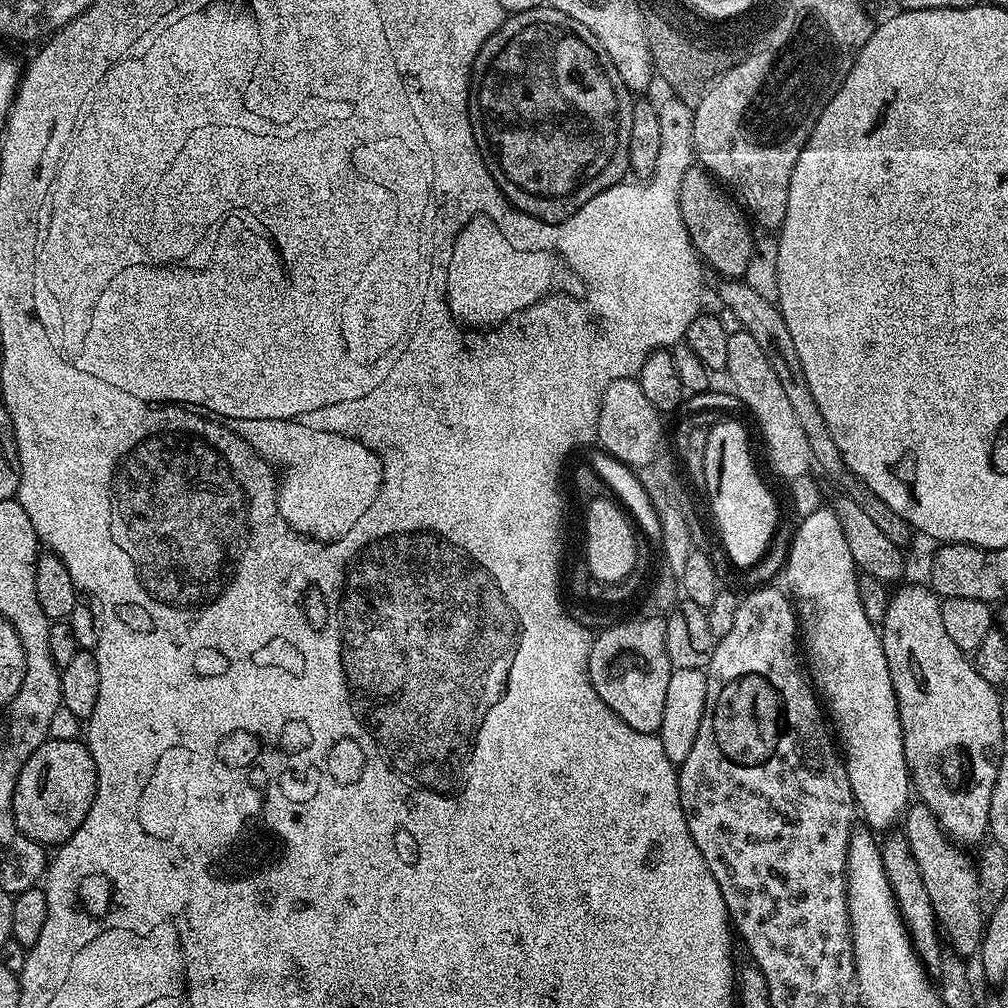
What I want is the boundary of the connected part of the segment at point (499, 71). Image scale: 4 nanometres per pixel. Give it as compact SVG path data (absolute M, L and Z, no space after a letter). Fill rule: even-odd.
M541 6L525 12L513 12L504 21L504 25L490 37L476 55L472 67L472 83L468 90L468 117L474 130L476 145L484 156L486 166L494 178L494 182L504 191L504 197L510 201L519 212L525 212L536 220L545 220L547 224L561 224L571 218L594 194L606 190L610 186L621 183L624 175L629 175L628 159L630 158L630 122L632 121L633 93L622 82L618 70L614 70L614 62L610 62L610 54L602 50L602 42L582 26L582 22L574 22L562 10L554 10Z

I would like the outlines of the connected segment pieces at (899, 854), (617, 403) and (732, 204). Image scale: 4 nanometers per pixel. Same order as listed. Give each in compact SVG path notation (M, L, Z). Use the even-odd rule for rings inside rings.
M893 831L888 838L888 841L880 844L882 866L886 866L886 878L890 882L890 890L894 890L896 905L900 911L900 917L904 919L905 930L908 932L912 949L925 969L939 969L942 959L942 951L940 952L942 933L939 924L936 923L934 902L930 902L930 893L926 891L926 885L922 883L918 862L914 862L914 854L910 854L910 842L903 831Z
M639 379L610 382L610 386L606 386L606 394L602 394L596 440L599 447L609 456L637 470L646 466L658 455L660 420L662 420L661 413L657 412L654 406L650 406L646 394L642 394Z
M688 168L679 190L679 210L688 236L701 259L727 279L739 279L749 266L755 248L755 235L739 203L703 168Z

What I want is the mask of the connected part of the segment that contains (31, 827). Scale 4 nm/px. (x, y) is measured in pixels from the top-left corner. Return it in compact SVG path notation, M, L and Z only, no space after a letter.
M49 738L26 758L26 766L18 774L18 786L14 786L18 830L45 846L64 844L82 826L86 814L90 814L95 793L96 767L87 743Z

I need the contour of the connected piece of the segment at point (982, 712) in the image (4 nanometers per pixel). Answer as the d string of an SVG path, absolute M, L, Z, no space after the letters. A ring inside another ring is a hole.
M905 583L905 588L897 587L895 591L889 595L888 609L886 610L886 618L882 627L879 629L880 641L882 642L882 650L886 654L886 666L890 670L890 678L894 686L894 694L896 695L896 705L900 711L900 725L902 726L902 734L904 735L904 753L906 754L906 762L908 763L908 775L911 783L914 785L914 792L918 795L919 803L925 804L933 814L938 818L941 828L944 829L951 840L957 845L968 846L964 844L980 844L989 835L988 819L990 818L990 798L994 794L994 778L998 778L998 766L1000 759L1006 754L1006 737L1002 734L1002 710L1000 709L1001 693L998 691L997 685L986 682L986 678L982 678L982 674L978 674L973 661L959 648L954 646L954 642L950 638L950 634L946 634L946 625L942 623L942 610L940 609L942 600L932 591L931 587L920 584Z

